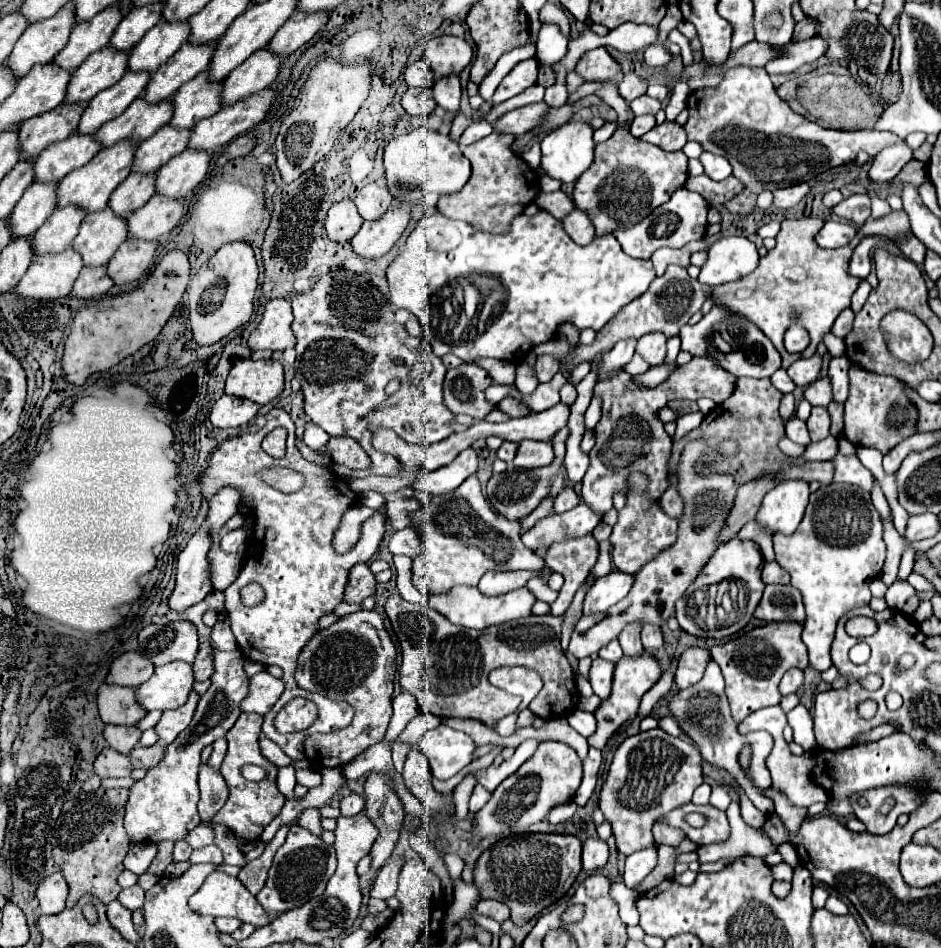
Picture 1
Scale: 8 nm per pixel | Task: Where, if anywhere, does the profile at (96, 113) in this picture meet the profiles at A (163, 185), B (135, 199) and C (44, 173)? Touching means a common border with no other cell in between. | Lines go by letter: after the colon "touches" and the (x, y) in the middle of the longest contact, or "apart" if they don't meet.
A: apart
B: apart
C: touches (83, 135)

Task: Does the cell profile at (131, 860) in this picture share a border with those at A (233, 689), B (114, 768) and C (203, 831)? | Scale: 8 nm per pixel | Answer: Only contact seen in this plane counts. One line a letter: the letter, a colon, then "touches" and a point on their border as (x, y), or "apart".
A: touches (145, 841)
B: apart
C: apart

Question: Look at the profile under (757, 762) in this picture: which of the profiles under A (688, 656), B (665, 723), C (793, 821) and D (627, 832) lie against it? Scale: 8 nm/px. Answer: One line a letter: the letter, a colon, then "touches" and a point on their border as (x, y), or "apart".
A: touches (698, 681)
B: touches (679, 724)
C: touches (770, 799)
D: touches (695, 746)

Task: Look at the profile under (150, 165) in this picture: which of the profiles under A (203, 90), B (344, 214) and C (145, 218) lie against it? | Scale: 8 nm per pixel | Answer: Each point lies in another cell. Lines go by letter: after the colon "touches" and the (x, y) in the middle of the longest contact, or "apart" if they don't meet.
A: touches (178, 129)
B: apart
C: apart

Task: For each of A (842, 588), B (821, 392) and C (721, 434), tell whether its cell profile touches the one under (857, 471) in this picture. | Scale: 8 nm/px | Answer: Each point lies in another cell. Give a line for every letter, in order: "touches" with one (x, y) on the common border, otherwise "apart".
A: touches (853, 484)
B: apart
C: touches (833, 470)

